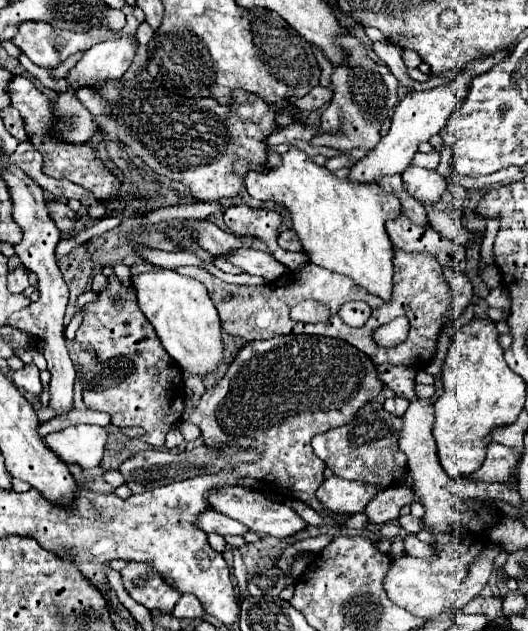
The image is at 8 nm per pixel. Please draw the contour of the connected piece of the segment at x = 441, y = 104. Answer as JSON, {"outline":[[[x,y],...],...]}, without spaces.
{"outline":[[[500,50],[496,52],[494,56],[488,56],[484,60],[474,60],[468,64],[466,70],[462,70],[448,86],[440,86],[440,88],[432,88],[432,90],[420,90],[416,94],[408,94],[394,110],[392,114],[392,126],[390,126],[390,132],[378,142],[378,146],[374,150],[370,150],[348,174],[350,182],[378,182],[380,178],[384,176],[392,176],[392,174],[402,174],[414,152],[418,150],[418,144],[422,142],[428,142],[434,134],[438,134],[448,116],[454,112],[454,108],[464,102],[466,94],[468,94],[468,84],[474,76],[482,74],[482,72],[488,72],[492,66],[496,66],[498,62],[502,62],[504,58],[508,56],[508,50]]]}

